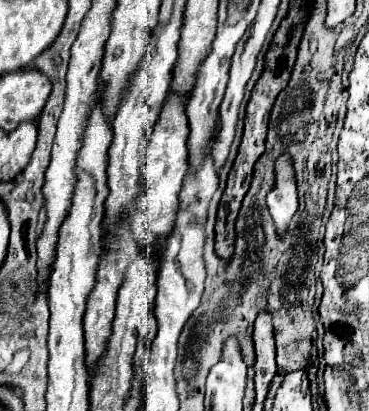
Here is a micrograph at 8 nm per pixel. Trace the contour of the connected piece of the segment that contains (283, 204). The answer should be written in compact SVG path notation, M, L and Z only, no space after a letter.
M288 155L276 161L276 187L266 197L276 235L282 239L286 235L288 223L298 209L298 195L294 183L294 169L290 165Z

